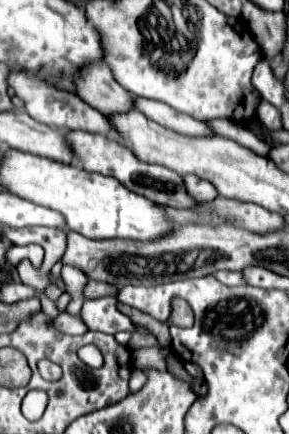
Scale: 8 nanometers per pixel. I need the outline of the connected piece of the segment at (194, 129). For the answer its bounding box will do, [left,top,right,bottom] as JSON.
[133,96,213,136]

